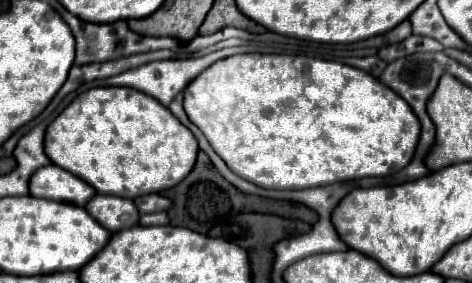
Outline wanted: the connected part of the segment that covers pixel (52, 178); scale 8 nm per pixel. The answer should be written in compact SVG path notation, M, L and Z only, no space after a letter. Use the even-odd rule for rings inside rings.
M46 165L30 177L30 195L84 207L96 191L86 181L70 175L70 171L58 165Z

